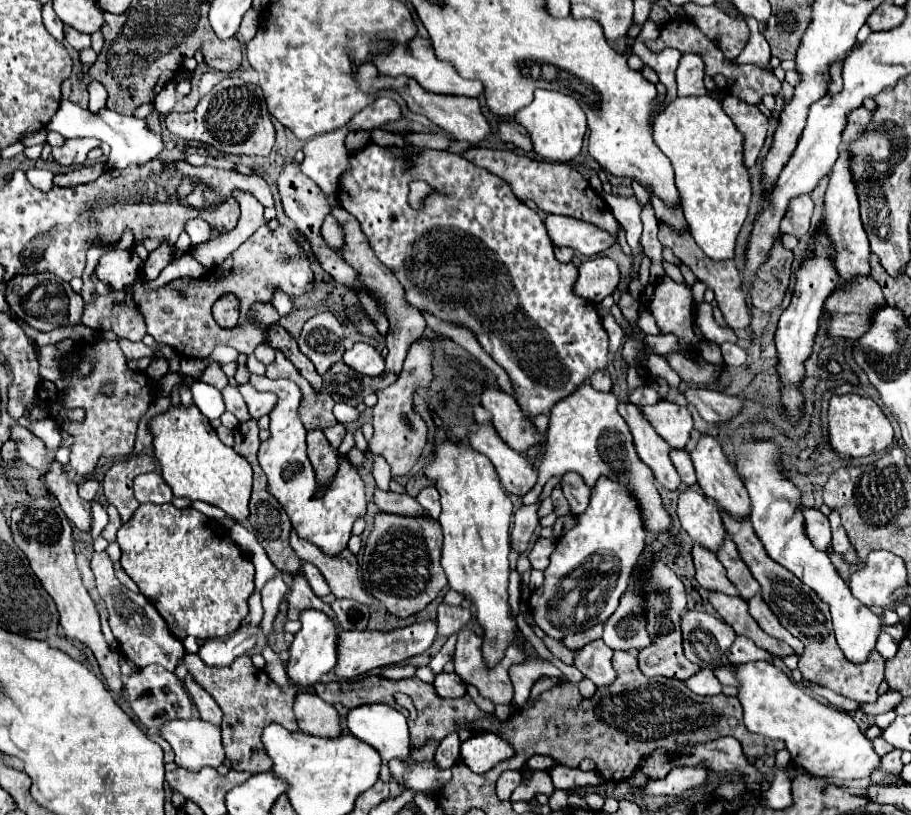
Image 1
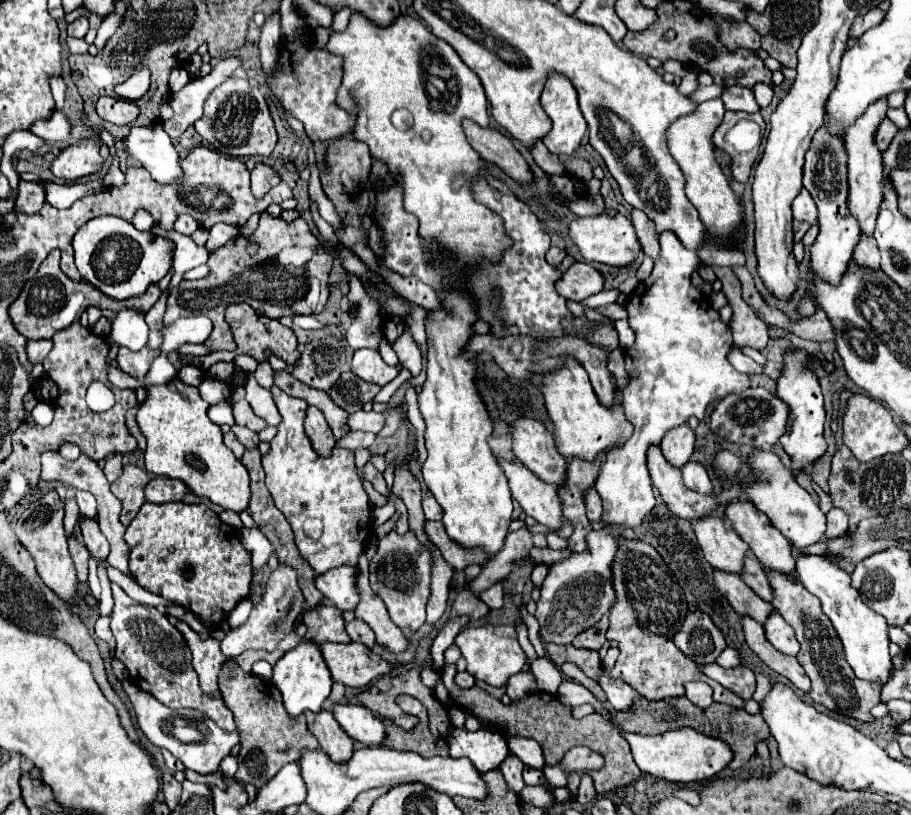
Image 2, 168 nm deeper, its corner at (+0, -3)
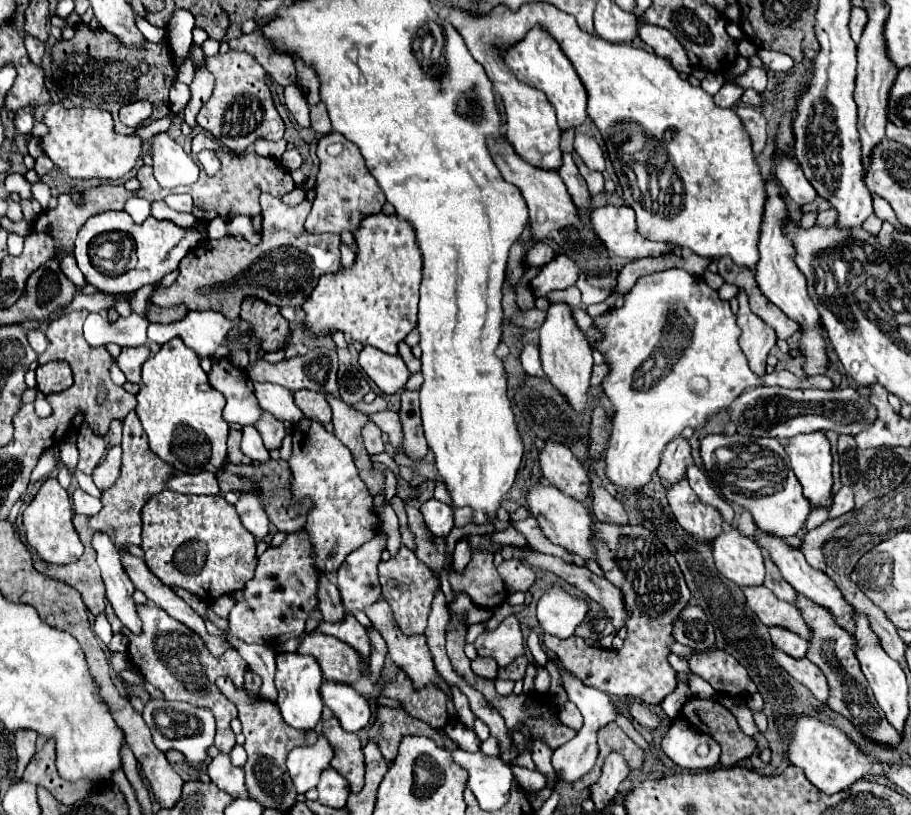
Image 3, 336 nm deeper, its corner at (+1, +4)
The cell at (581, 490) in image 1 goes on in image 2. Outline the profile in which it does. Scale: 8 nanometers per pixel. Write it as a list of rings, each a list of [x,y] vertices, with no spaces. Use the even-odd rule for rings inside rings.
[[[591,488],[585,494],[585,506],[587,506],[587,518],[591,522],[599,522],[603,516],[603,504],[601,504],[601,496],[597,494],[595,488]]]

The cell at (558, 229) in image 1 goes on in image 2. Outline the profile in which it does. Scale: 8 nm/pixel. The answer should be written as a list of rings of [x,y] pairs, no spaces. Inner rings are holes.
[[[599,214],[599,216],[589,216],[589,218],[575,218],[571,222],[569,234],[573,238],[573,242],[579,246],[581,256],[587,262],[601,262],[607,266],[615,266],[615,268],[625,268],[631,266],[639,252],[643,250],[637,234],[635,234],[635,226],[631,222],[629,216],[617,214],[617,216],[607,216],[607,214]]]

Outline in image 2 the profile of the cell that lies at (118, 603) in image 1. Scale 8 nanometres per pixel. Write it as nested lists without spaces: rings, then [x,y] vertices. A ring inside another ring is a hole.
[[[111,584],[115,608],[111,612],[111,630],[117,638],[115,656],[125,664],[129,680],[133,680],[141,690],[153,694],[159,702],[169,708],[195,708],[205,712],[217,722],[225,732],[235,732],[233,712],[221,700],[221,694],[207,694],[199,686],[197,672],[191,664],[191,652],[181,636],[181,632],[171,624],[171,620],[157,608],[149,608],[131,600],[119,586]]]

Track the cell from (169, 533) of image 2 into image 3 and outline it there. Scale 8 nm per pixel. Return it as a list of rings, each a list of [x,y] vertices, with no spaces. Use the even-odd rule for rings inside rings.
[[[156,493],[142,509],[142,551],[148,569],[168,587],[182,587],[212,605],[254,577],[256,539],[242,527],[238,513],[222,495]]]

